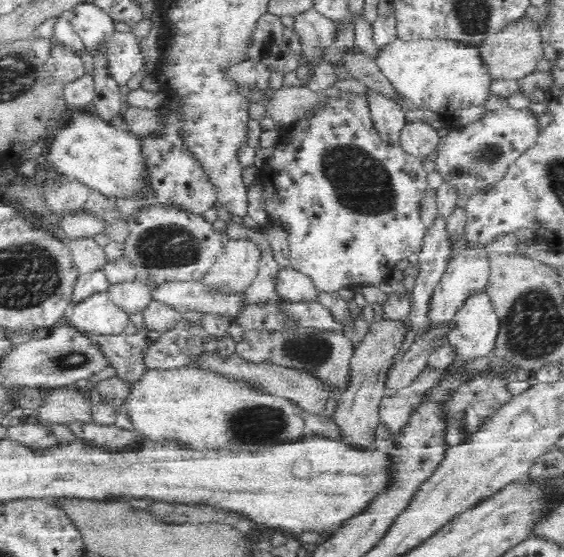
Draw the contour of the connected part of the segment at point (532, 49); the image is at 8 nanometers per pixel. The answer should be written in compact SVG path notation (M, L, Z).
M525 16L517 21L510 21L504 30L492 33L479 45L482 59L490 67L494 80L517 79L521 80L530 73L535 72L537 63L545 57L545 45L539 32L539 25Z

